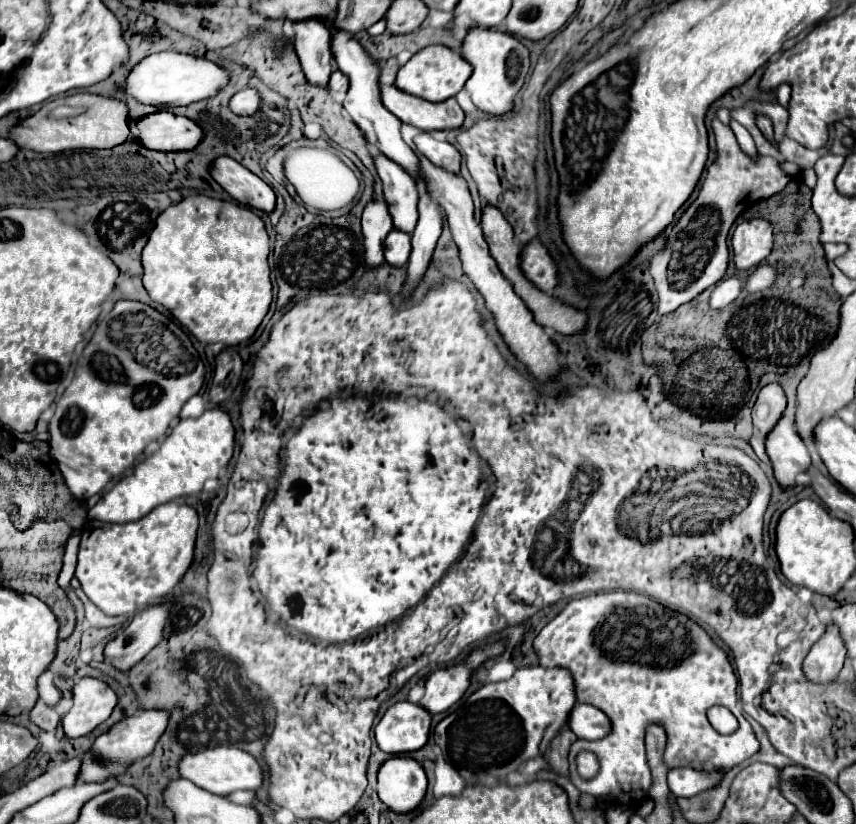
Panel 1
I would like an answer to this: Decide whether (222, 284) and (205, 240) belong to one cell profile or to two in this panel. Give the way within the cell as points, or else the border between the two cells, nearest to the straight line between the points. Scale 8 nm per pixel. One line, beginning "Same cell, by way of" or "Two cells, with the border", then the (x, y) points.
Same cell, by way of (201, 261)

